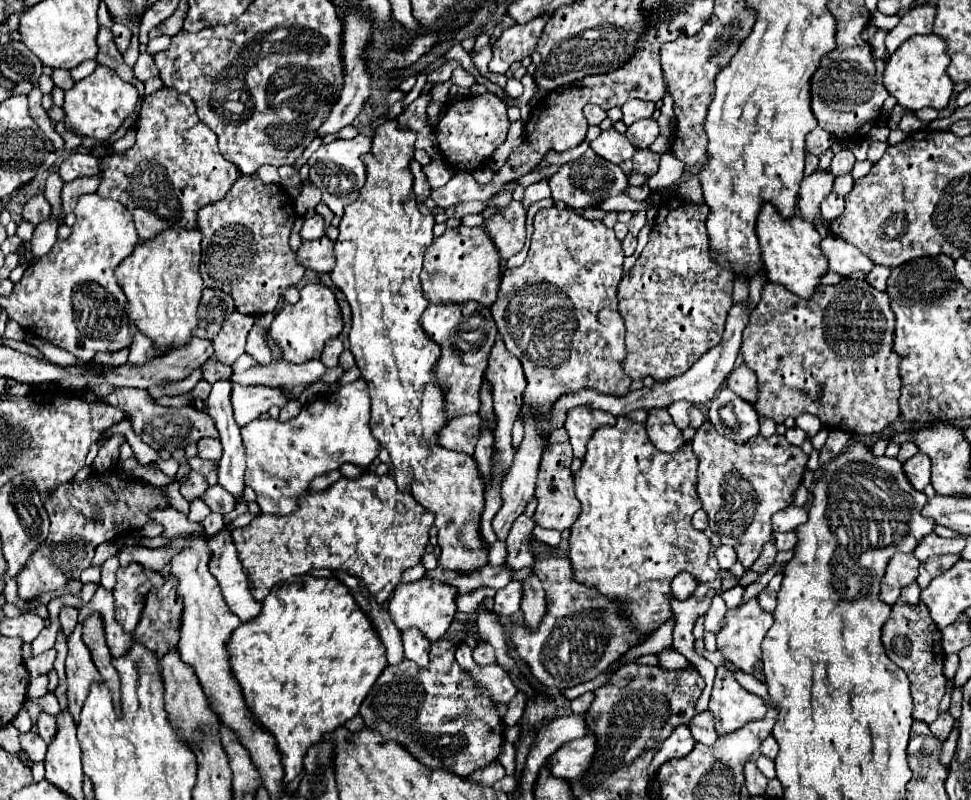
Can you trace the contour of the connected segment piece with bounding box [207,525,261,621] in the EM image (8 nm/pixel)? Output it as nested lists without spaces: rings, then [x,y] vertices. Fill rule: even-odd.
[[[225,525],[219,533],[209,537],[207,547],[213,553],[211,565],[209,565],[211,573],[219,581],[229,609],[241,621],[251,621],[253,617],[259,615],[261,603],[255,601],[249,593],[249,581],[237,555],[231,529]]]

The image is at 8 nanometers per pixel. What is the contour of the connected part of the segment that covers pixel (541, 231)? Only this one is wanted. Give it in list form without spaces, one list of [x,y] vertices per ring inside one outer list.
[[[549,207],[539,209],[533,219],[533,237],[525,263],[515,269],[505,269],[503,273],[497,301],[491,305],[491,315],[509,353],[513,353],[523,365],[527,387],[521,409],[521,417],[525,417],[525,437],[515,453],[509,473],[503,479],[503,507],[493,519],[493,529],[501,541],[507,539],[513,521],[525,511],[529,499],[535,495],[543,449],[549,441],[549,433],[541,433],[539,429],[539,419],[551,413],[551,405],[555,405],[559,397],[579,389],[599,389],[599,393],[611,393],[619,397],[627,395],[631,389],[631,379],[623,373],[623,357],[627,353],[625,325],[617,309],[617,285],[623,277],[623,257],[621,241],[615,237],[613,229],[605,227],[601,221],[595,225],[595,221],[589,221],[567,209]]]

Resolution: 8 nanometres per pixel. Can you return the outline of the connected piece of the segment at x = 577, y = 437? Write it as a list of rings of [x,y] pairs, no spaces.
[[[581,405],[579,409],[571,409],[571,413],[567,413],[565,429],[569,433],[569,443],[575,457],[585,457],[585,445],[591,439],[593,431],[601,425],[615,425],[615,417],[599,409],[591,409],[589,405]]]

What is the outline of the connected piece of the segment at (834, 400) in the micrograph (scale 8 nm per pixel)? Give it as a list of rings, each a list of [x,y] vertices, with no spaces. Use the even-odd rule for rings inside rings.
[[[843,277],[841,283],[821,287],[815,297],[803,301],[795,293],[783,289],[779,283],[767,281],[761,293],[761,301],[751,311],[749,325],[743,331],[743,359],[759,379],[759,395],[755,411],[761,417],[769,417],[775,423],[783,423],[787,417],[811,413],[821,419],[823,425],[837,427],[849,435],[879,433],[899,417],[899,355],[893,351],[895,339],[895,315],[889,307],[889,297],[877,291],[867,281],[853,281]]]

